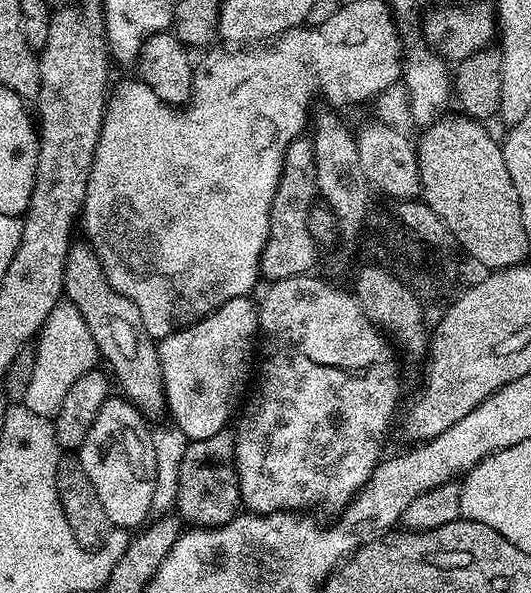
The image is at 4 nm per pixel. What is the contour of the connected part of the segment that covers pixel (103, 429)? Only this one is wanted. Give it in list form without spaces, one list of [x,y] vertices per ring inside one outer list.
[[[109,399],[98,411],[78,450],[78,465],[86,471],[90,483],[94,483],[94,491],[98,491],[98,499],[102,499],[109,522],[132,531],[143,526],[153,512],[156,479],[153,462],[148,462],[150,445],[139,437],[140,429],[136,426],[142,416],[141,410],[127,400],[121,400]]]

